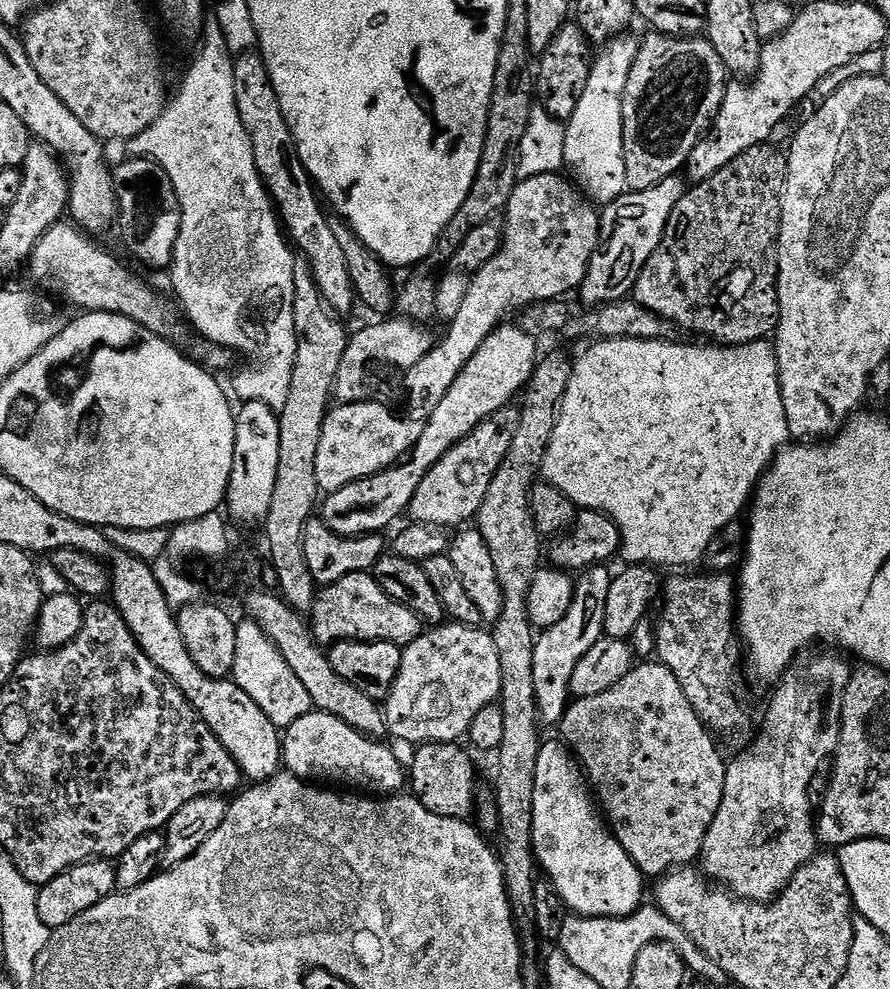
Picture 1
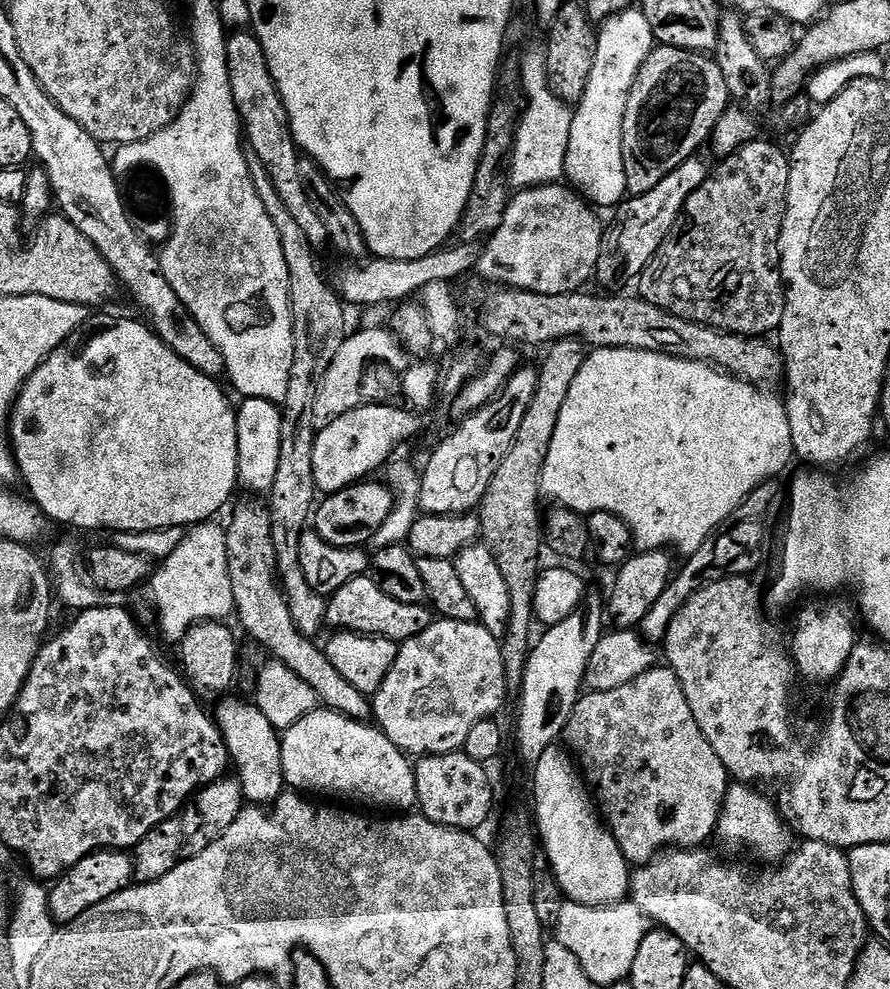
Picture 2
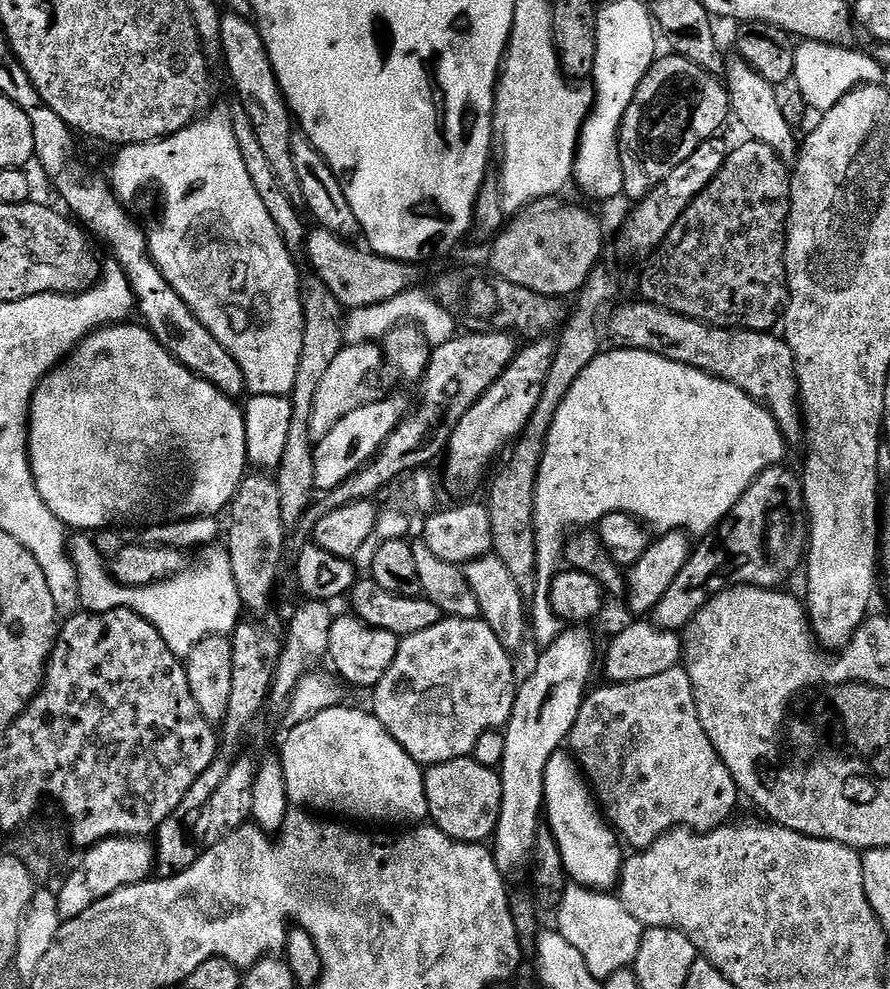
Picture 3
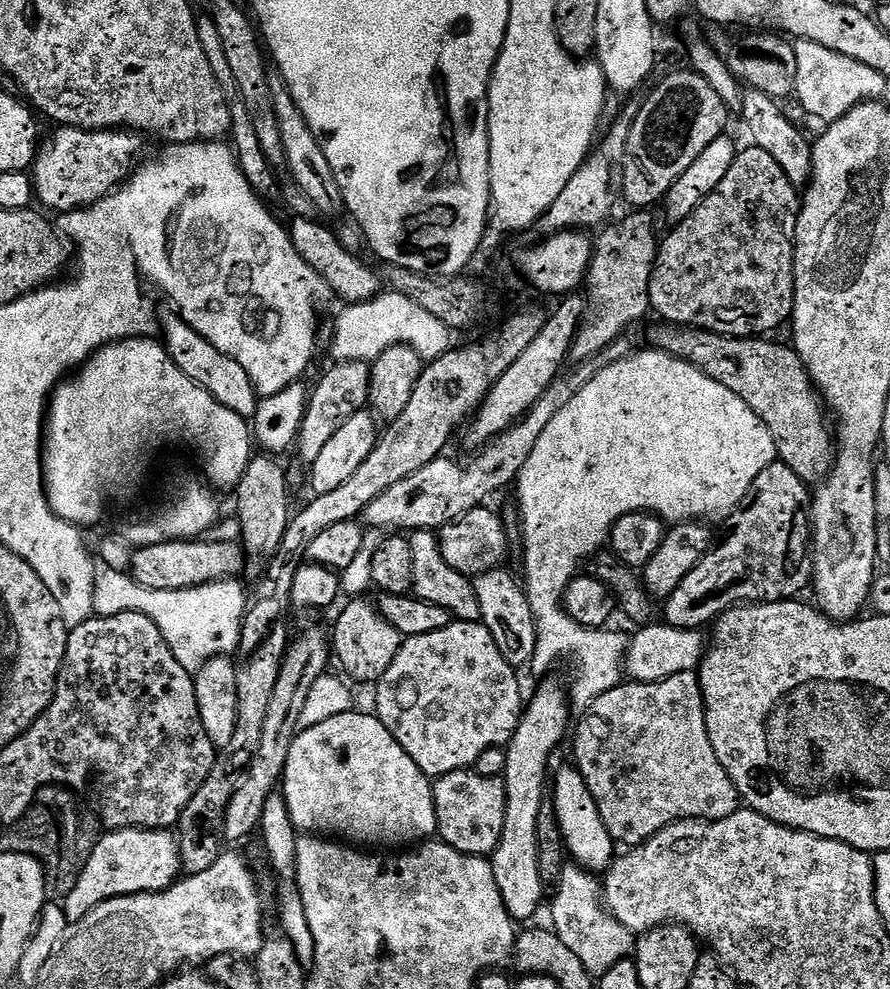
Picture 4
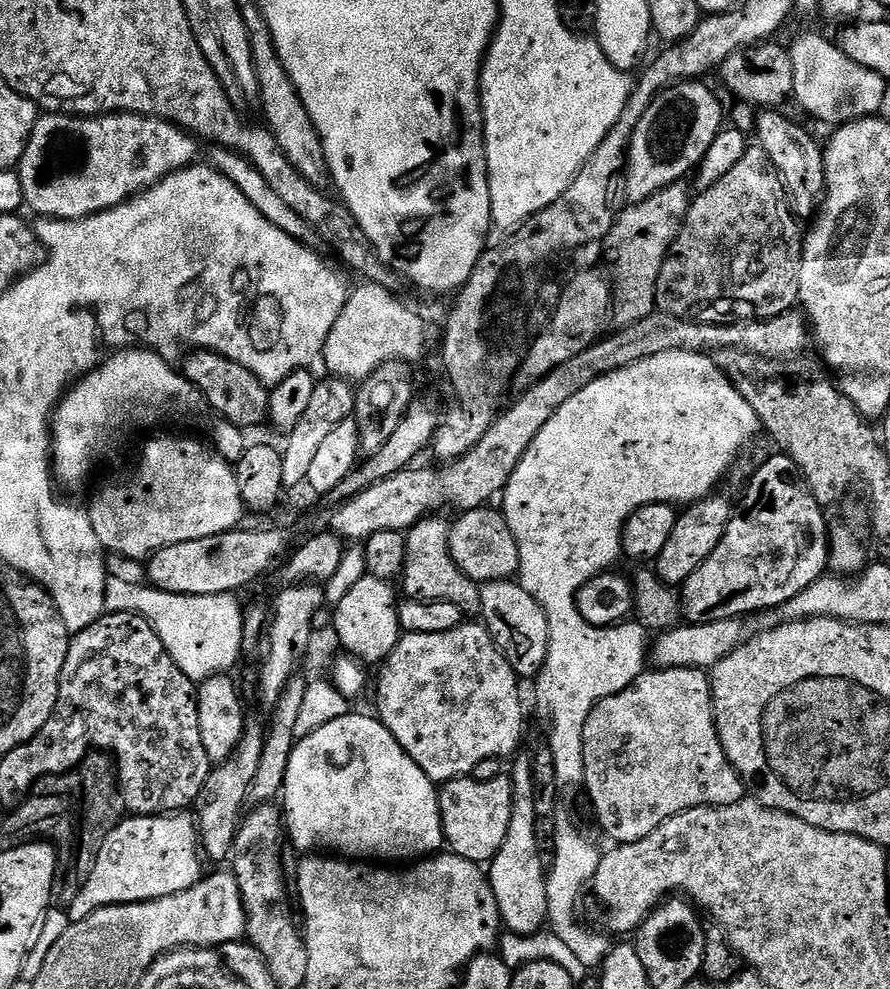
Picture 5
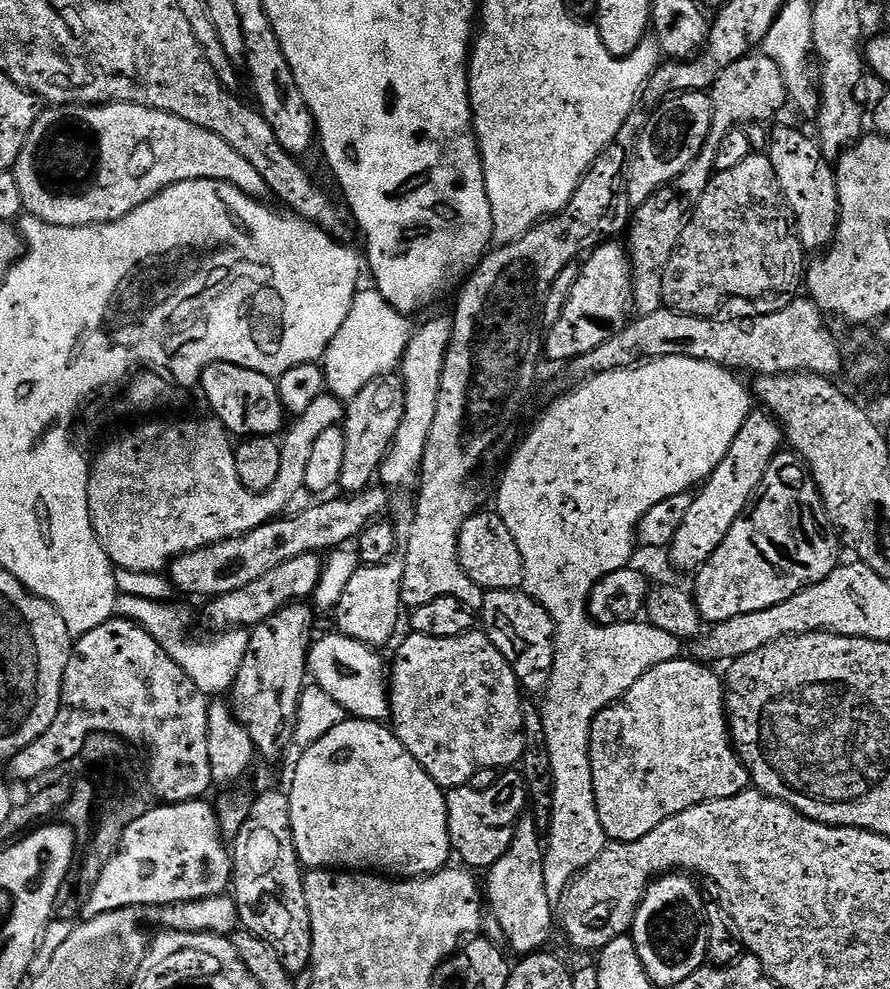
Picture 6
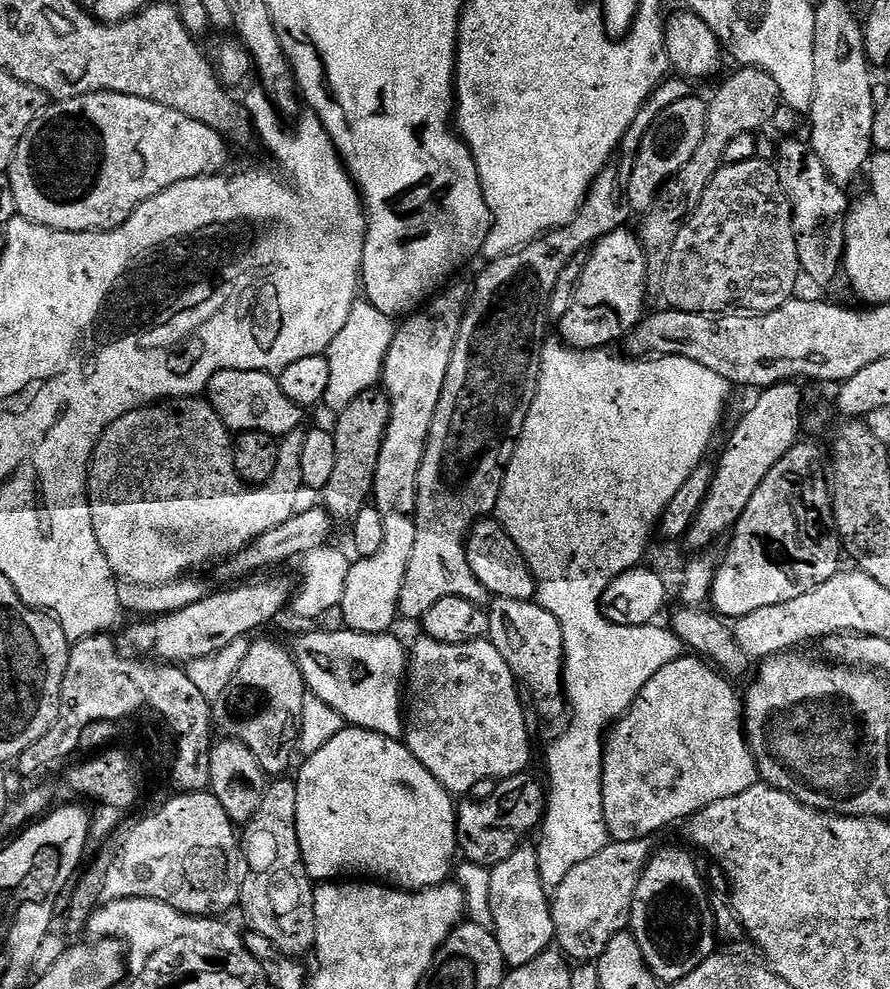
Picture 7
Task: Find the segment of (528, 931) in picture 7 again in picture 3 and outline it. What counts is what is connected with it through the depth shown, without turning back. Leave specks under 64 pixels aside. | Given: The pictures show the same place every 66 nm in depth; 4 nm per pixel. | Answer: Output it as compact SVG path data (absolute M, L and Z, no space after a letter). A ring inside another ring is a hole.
M572 626L561 631L541 652L528 677L516 689L514 710L510 714L504 733L504 757L498 769L502 782L502 810L498 818L494 837L494 855L498 870L505 874L520 872L529 867L532 858L532 847L536 832L542 823L544 812L544 779L546 778L546 762L554 753L565 747L572 735L572 727L578 718L578 710L584 705L584 698L589 691L588 679L592 676L592 662L597 661L596 644L592 641L589 629L584 626Z

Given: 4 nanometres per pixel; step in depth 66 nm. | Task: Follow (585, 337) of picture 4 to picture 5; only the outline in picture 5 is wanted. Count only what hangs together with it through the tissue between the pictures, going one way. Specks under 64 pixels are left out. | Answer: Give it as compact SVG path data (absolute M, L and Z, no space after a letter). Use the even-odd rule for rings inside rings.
M687 179L677 180L642 202L629 203L612 229L604 235L604 260L608 263L607 271L612 285L610 320L616 328L642 322L642 318L657 311L658 274L662 274L664 259L668 257L669 248L678 238L693 199L693 185Z

